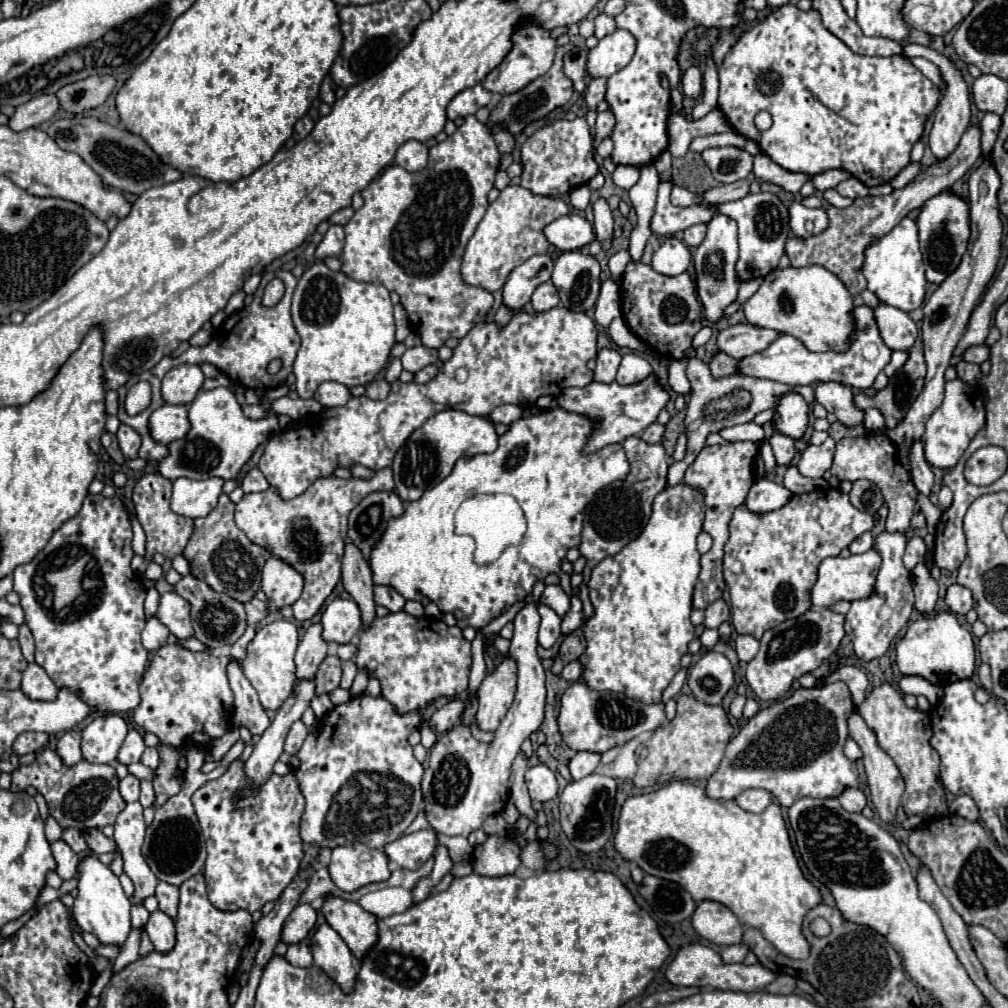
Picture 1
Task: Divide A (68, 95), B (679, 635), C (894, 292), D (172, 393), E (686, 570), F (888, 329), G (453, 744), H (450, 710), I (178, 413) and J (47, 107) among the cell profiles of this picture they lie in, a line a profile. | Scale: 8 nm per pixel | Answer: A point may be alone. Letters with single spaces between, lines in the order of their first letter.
A
B E
C
D
F
G
H
I
J

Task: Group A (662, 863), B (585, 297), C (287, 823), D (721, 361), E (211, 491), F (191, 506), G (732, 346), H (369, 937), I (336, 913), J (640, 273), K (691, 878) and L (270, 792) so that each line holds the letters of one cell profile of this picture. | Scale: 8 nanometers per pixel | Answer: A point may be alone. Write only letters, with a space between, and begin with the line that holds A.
A K
B
C L
D
E F
G
H I
J

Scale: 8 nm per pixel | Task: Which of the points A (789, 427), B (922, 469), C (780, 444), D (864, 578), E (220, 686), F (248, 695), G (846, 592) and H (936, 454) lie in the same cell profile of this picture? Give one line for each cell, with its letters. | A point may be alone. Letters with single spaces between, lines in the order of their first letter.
A
B
C
D G
E
F
H

